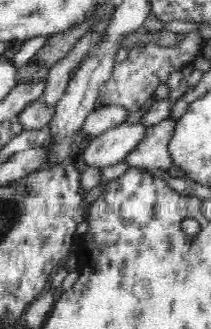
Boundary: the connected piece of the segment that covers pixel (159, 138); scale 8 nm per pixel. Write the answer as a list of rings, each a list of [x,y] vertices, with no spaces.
[[[169,117],[148,129],[148,135],[135,149],[126,162],[132,167],[142,170],[171,169],[175,166],[169,145],[175,136],[178,119]]]

